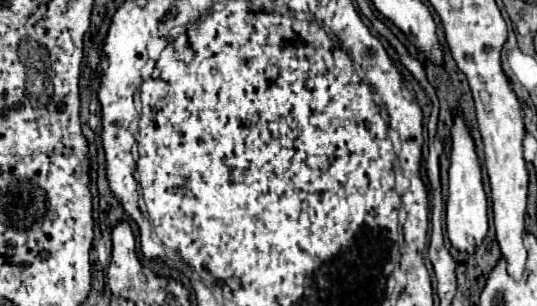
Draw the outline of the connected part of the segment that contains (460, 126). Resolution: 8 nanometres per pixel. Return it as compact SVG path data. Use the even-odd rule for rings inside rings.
M459 114L453 118L451 126L451 166L449 166L449 190L447 190L447 236L451 244L461 250L471 254L477 244L483 242L487 236L487 194L483 188L483 178L481 178L481 164L477 158L475 142L471 138L471 132L467 130L467 124Z

